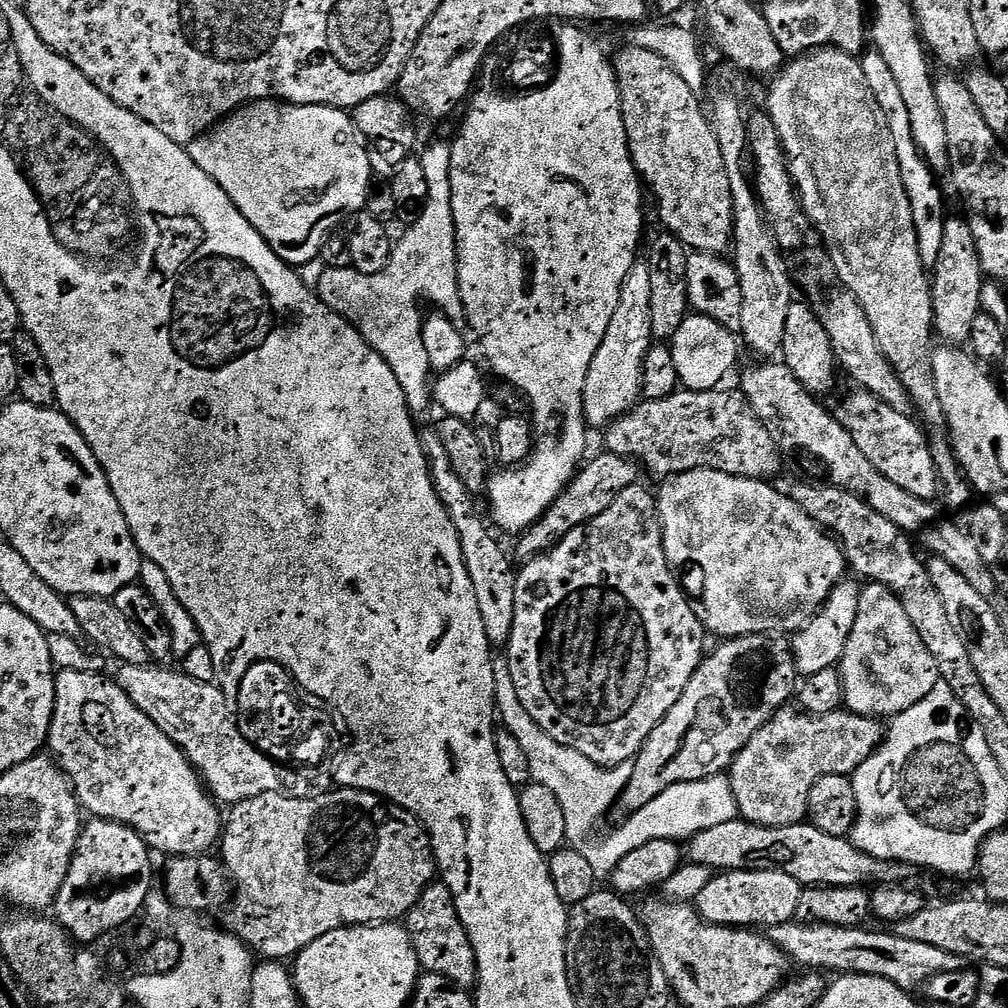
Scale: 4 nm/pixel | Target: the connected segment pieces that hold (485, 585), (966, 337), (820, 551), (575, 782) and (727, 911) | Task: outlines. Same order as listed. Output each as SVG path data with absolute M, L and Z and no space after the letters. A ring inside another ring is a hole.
M478 502L446 506L446 510L454 522L454 530L458 530L460 535L462 556L474 586L474 596L478 598L478 611L482 614L482 626L486 626L488 642L493 646L507 645L514 630L517 565L514 563L513 557L509 553L508 557L504 553L503 546L492 537L493 529ZM480 509L482 513L480 513Z
M948 218L942 239L942 250L937 264L931 269L932 326L937 337L945 345L964 346L971 341L974 318L982 311L982 290L986 283L984 267L978 258L978 246L974 242L972 226L967 219Z
M699 468L698 470L683 472L681 476L671 477L661 488L664 489L658 492L658 511L660 524L664 528L666 556L673 569L681 570L680 568L684 568L688 564L688 576L692 581L686 584L686 591L689 597L696 599L694 604L696 617L704 621L705 629L709 633L717 632L720 638L753 636L754 634L762 634L763 636L769 634L795 634L801 628L812 623L812 619L818 615L820 607L828 601L828 596L836 589L836 585L845 579L846 559L843 548L820 525L814 523L789 496L782 495L771 483L763 480L742 478L741 476L731 476L725 472L710 470L709 468Z
M493 655L492 669L496 708L501 725L520 742L528 759L531 781L546 786L556 796L564 813L565 843L586 859L598 880L609 879L626 856L652 840L668 839L678 842L692 838L690 833L684 832L688 824L684 824L684 816L680 816L680 812L684 812L684 804L680 804L680 800L672 800L672 796L668 796L668 793L663 791L658 798L650 802L650 805L631 813L622 826L601 840L594 830L602 815L617 803L619 795L632 777L634 762L628 761L618 767L603 768L599 764L590 762L585 755L576 750L555 742L534 722L518 698L518 690L515 689L511 677L507 655Z
M755 866L743 871L721 871L698 894L694 907L707 924L723 928L769 930L796 920L802 886L790 874Z

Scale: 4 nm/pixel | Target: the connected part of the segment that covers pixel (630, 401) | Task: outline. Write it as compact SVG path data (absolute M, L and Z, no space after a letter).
M638 262L622 286L618 310L614 312L614 318L606 330L606 338L602 338L602 346L598 346L598 354L594 354L594 362L590 362L590 370L586 374L584 418L589 429L607 429L608 425L641 403L644 359L653 343L650 326L650 270L647 263Z

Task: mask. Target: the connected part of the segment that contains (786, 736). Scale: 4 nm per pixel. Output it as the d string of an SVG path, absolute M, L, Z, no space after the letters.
M796 706L781 708L732 763L730 779L739 815L770 828L805 823L814 782L826 774L851 776L881 747L885 731L879 719L847 710L813 716Z

